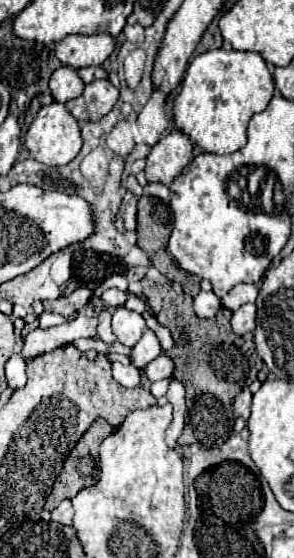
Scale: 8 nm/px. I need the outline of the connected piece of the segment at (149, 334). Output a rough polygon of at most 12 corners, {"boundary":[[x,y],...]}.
{"boundary":[[154,331],[132,347],[132,365],[142,371],[162,353]]}

